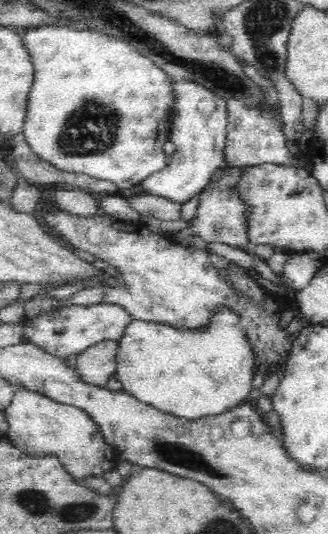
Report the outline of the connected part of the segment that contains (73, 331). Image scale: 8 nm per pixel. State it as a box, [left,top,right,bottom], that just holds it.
[23,304,131,358]

